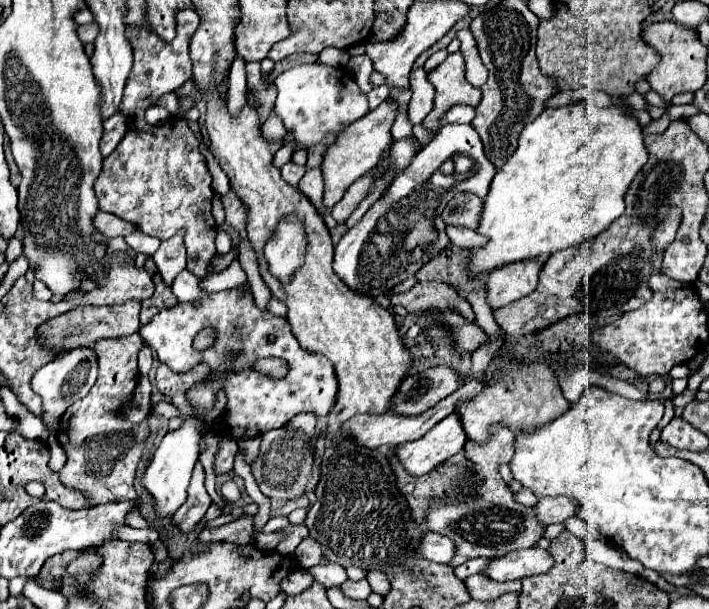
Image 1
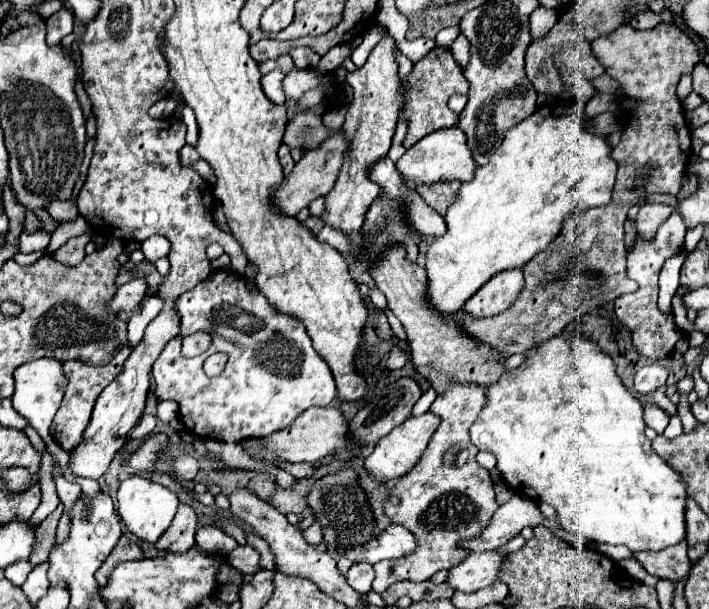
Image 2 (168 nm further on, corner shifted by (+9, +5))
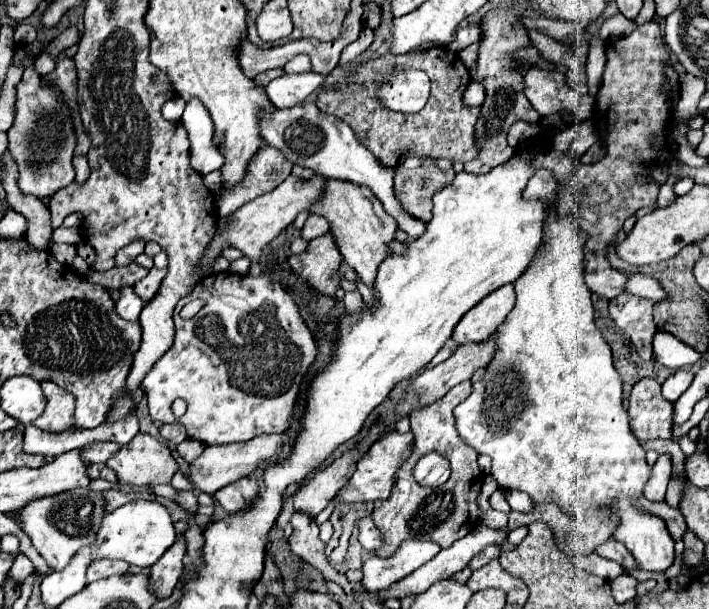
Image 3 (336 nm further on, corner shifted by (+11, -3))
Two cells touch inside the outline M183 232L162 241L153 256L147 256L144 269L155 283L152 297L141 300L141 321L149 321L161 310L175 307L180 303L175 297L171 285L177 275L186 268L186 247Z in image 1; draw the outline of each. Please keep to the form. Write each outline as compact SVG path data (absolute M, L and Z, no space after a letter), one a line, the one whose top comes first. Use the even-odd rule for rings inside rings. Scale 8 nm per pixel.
M183 232L162 241L159 249L152 256L163 282L172 285L177 275L186 268L186 247L183 242Z
M147 256L144 269L149 273L149 276L151 276L153 283L155 283L155 292L153 293L153 296L140 301L141 321L149 321L149 319L152 319L156 313L160 313L161 310L164 309L175 307L180 301L175 297L170 285L163 282L152 256Z

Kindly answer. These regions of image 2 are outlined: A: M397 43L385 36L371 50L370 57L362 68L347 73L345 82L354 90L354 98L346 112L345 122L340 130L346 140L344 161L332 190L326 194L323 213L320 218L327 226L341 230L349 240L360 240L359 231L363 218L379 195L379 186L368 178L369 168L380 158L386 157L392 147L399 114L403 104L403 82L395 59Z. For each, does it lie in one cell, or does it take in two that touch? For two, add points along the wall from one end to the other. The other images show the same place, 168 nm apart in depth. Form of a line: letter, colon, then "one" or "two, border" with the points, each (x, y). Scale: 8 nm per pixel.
A: one

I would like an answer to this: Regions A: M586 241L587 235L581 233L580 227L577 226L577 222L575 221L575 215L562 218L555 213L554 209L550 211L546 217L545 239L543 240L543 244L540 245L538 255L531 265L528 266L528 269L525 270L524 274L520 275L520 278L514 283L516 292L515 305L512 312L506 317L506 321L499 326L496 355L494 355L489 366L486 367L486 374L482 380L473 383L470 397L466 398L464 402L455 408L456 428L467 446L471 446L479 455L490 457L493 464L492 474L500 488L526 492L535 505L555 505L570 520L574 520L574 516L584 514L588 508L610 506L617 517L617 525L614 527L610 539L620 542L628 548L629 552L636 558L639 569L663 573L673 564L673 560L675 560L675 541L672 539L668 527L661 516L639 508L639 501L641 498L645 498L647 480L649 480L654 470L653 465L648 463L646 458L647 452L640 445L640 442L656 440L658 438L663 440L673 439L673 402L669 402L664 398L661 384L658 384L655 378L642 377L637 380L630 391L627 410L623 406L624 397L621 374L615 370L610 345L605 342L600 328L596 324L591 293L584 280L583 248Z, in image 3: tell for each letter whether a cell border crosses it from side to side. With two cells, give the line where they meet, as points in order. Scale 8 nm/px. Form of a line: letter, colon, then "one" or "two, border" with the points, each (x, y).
A: two, border (627, 410), (631, 432), (639, 442)

